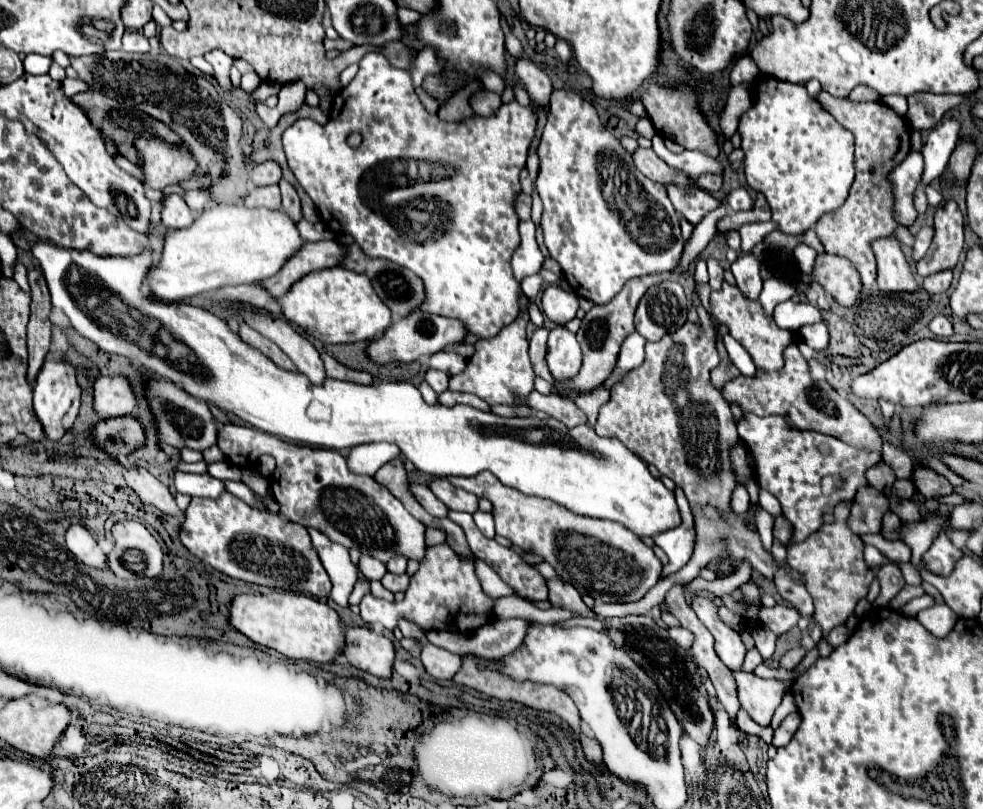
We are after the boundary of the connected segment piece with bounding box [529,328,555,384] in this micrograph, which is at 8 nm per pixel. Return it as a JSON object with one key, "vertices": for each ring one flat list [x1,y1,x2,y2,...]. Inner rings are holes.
{"vertices":[[537,328,535,334,531,336,529,340,529,356,531,356,531,364,533,364,533,370,537,376,545,378,547,382,555,382,549,368,547,368,547,362,545,362,545,352,547,352,547,328]]}

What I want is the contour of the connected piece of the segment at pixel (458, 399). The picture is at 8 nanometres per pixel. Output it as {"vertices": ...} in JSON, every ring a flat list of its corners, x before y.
{"vertices":[[445,390,445,392,441,392,437,398,439,398,439,402,441,402,441,404,445,404,445,406,467,404,467,406,473,406,473,408,477,408,477,410,485,410,485,412,489,412,489,404,487,404,487,402,481,402,481,400,479,400,477,396,473,396,473,394]]}

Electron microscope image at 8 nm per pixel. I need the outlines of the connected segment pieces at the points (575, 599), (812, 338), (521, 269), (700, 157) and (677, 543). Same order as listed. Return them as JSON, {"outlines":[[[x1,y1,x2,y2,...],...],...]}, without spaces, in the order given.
{"outlines":[[[551,578,547,580,547,588,549,588,549,600,553,602,553,606,557,608,567,608,573,610,577,614,583,614,587,618,597,618,595,614,591,614,591,610,583,604,581,594,567,582,559,580,559,578]],[[823,322,801,326,797,330,797,336,801,336,801,340,813,350,825,350,829,344,829,332,827,332,827,326]],[[519,222,518,230,521,234,521,244,513,254,511,266,513,266,515,278,523,280,525,276,541,270,543,254,535,242,535,224,533,222]],[[656,134,652,138,652,149,669,166,685,170,687,176,699,176,703,172,723,174,723,164,717,162,715,158,711,158,705,152,699,152,699,150,685,150,685,152,679,154,672,153,666,148,664,138,660,135]],[[681,504,681,524,677,528,671,528,669,532,661,532,653,536,653,542,669,556,669,564,663,566,661,578,679,572,693,554,693,542,695,542,695,520,691,520,689,506]]]}

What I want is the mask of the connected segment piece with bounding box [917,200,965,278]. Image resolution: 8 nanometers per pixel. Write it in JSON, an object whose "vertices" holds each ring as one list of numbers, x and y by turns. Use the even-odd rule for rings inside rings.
{"vertices":[[947,200,935,212,935,238,923,260,917,262,919,278,953,270,964,245,964,216,955,200]]}

